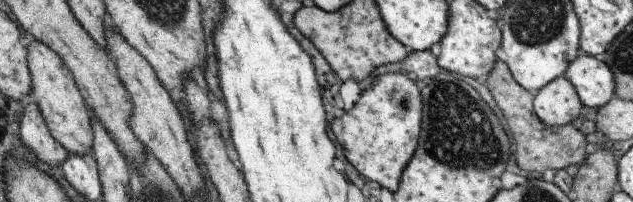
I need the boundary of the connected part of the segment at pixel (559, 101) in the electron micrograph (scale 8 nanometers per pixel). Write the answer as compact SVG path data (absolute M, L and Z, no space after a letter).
M565 76L554 79L535 94L534 111L549 126L571 124L581 115L582 107L575 87Z

